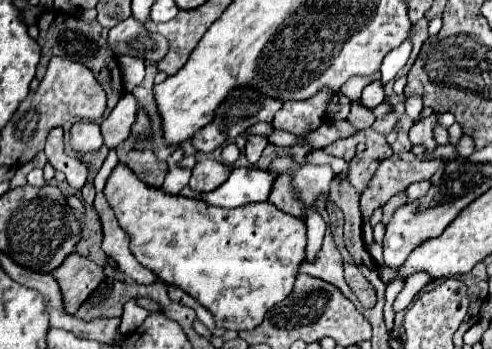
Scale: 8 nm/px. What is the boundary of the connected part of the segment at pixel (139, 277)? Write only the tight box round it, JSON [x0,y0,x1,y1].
[94,194,156,284]

